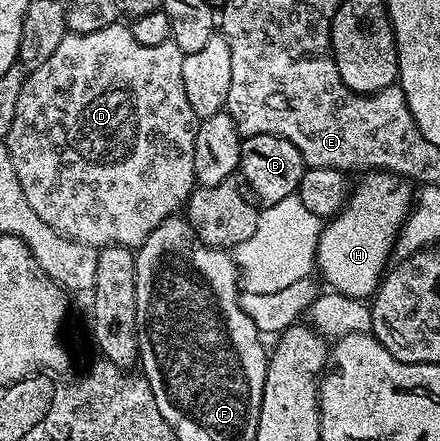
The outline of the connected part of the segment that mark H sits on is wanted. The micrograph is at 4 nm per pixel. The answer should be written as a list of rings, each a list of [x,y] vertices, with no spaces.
[[[370,170],[358,178],[341,211],[322,225],[315,266],[336,293],[365,300],[376,291],[390,265],[389,253],[394,253],[397,236],[413,208],[415,190],[408,178],[386,170]]]

